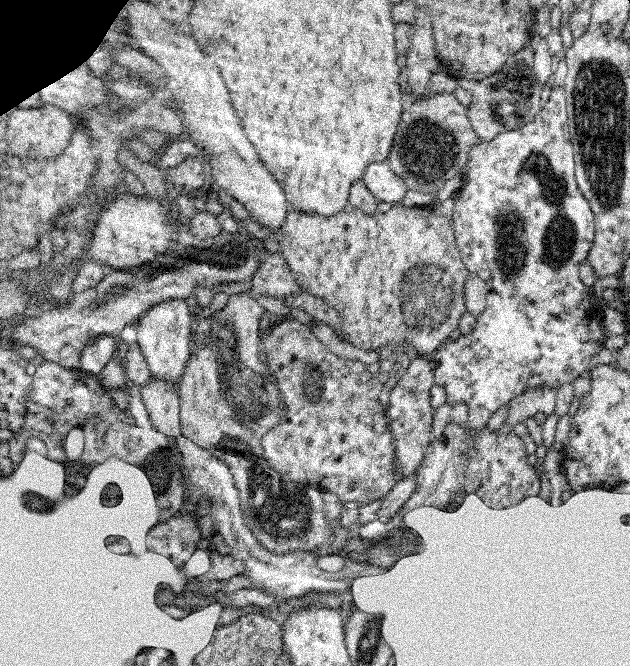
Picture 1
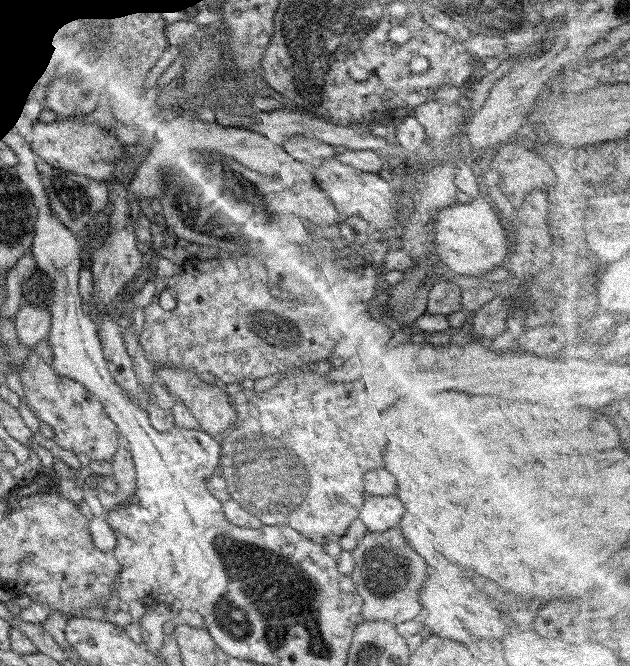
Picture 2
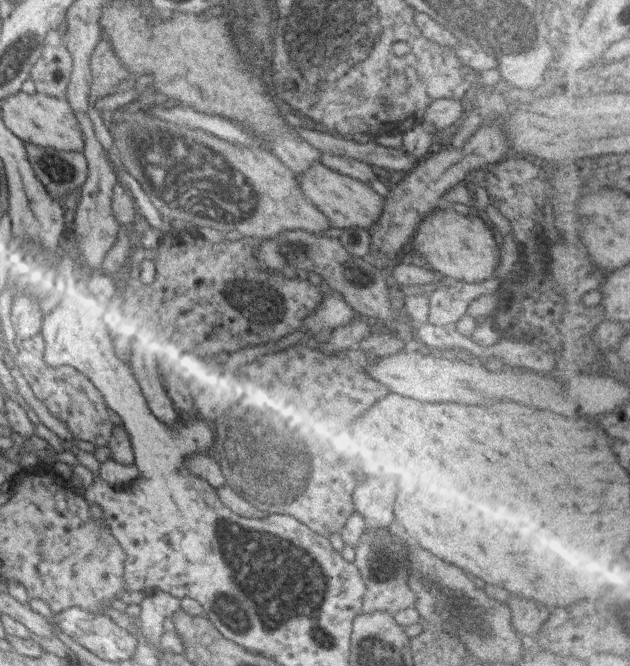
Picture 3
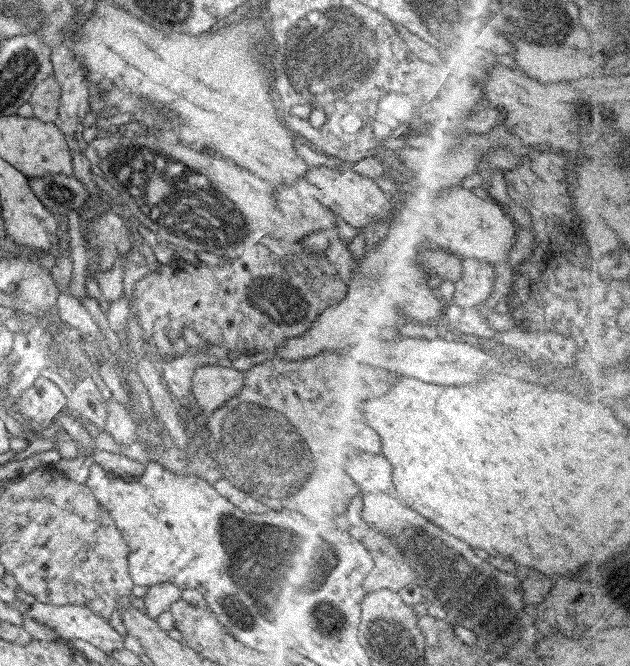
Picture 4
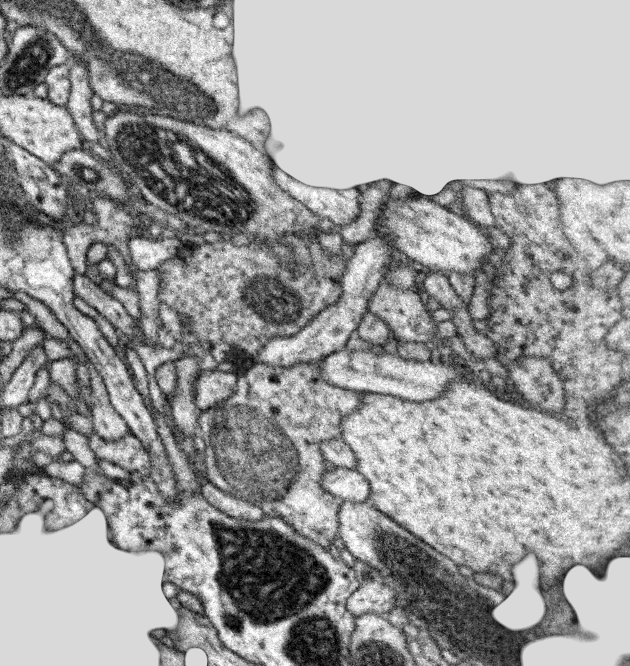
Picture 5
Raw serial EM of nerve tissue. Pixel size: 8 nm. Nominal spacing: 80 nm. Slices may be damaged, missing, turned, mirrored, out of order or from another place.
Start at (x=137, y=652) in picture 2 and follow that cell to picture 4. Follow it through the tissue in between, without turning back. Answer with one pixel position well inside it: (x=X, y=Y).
(x=73, y=622)

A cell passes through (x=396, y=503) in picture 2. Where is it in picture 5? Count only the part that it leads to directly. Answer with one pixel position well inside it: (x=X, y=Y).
(x=346, y=484)

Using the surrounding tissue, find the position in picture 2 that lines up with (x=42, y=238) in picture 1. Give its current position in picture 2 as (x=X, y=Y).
(x=532, y=168)

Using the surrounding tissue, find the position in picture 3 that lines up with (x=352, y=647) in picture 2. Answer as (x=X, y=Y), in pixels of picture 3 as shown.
(x=351, y=633)

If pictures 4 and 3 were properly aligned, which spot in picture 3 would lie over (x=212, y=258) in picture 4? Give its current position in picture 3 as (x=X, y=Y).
(x=217, y=233)

